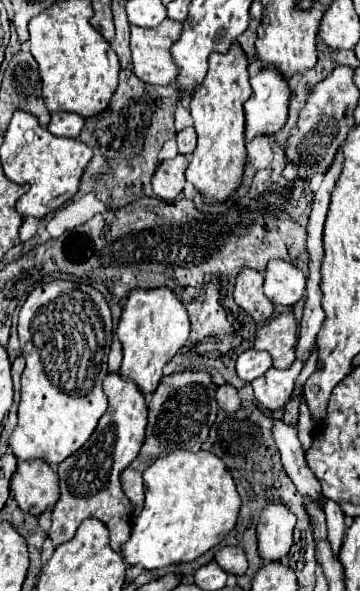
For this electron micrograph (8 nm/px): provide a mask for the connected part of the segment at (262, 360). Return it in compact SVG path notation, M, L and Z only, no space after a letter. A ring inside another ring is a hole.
M258 349L244 351L236 361L238 377L246 383L254 381L256 377L262 377L270 367L272 367L272 355L258 351Z

